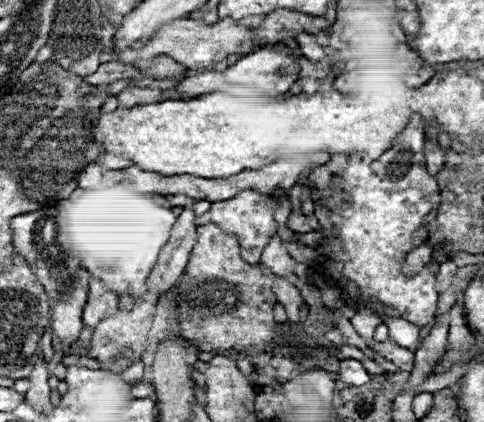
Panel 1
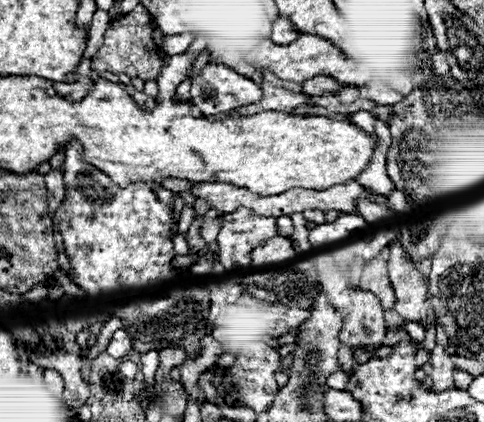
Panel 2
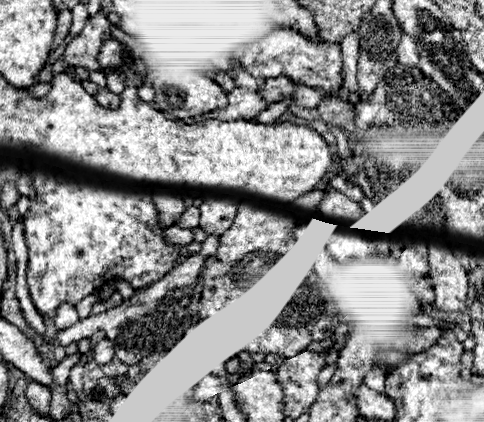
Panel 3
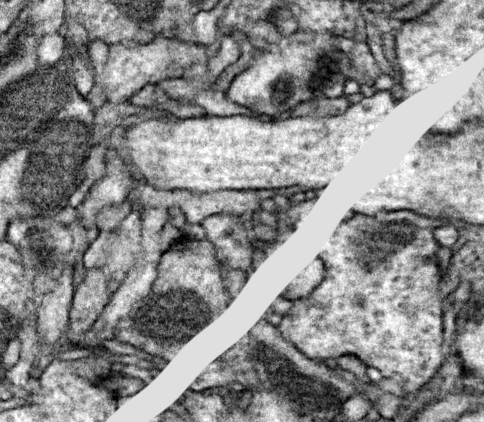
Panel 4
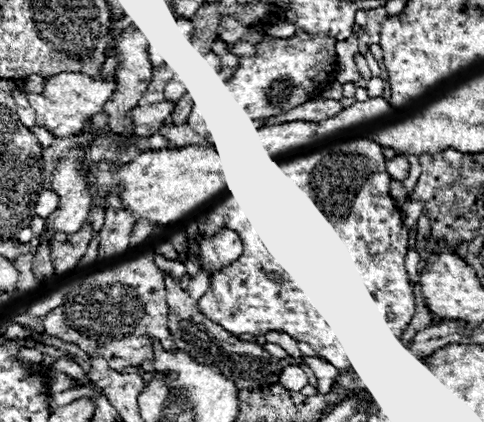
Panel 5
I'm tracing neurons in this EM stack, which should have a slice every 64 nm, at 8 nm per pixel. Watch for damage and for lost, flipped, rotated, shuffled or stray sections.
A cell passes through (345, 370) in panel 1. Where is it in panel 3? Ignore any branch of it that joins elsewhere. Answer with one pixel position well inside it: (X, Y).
(104, 353)

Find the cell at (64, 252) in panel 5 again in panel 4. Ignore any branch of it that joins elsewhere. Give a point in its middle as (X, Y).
(107, 218)

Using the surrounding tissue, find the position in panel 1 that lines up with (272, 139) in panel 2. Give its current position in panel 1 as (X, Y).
(216, 122)

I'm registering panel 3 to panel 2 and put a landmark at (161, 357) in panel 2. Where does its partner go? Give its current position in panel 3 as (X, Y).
(147, 364)

